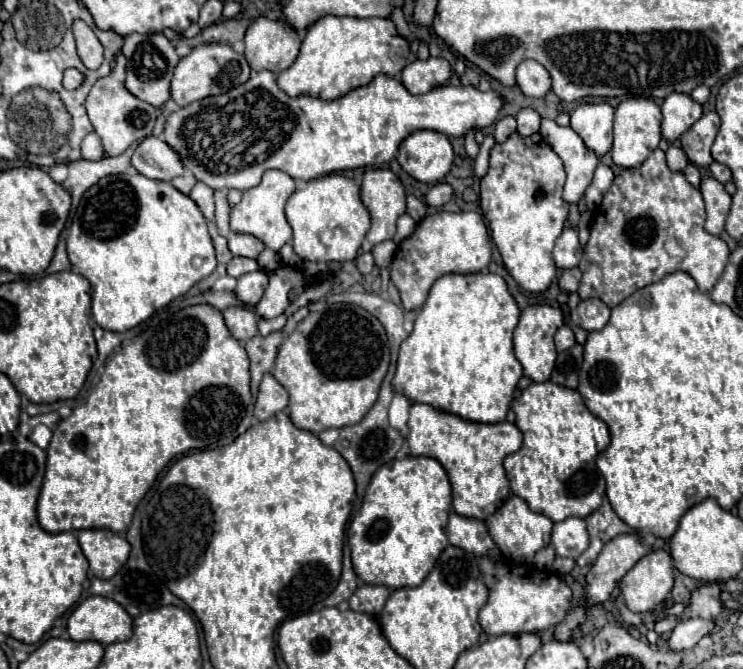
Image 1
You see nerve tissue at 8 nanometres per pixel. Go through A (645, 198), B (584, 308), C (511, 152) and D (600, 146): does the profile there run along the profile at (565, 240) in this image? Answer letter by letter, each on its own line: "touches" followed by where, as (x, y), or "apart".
A: touches (581, 257)
B: apart
C: touches (553, 247)
D: apart

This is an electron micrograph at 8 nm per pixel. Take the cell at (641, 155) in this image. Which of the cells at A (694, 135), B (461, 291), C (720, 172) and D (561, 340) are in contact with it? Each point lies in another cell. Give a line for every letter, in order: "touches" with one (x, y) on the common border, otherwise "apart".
A: apart
B: apart
C: apart
D: apart

